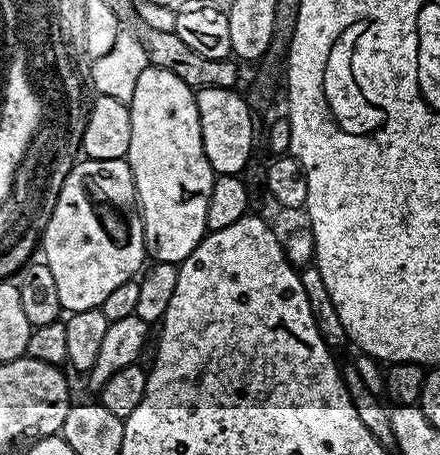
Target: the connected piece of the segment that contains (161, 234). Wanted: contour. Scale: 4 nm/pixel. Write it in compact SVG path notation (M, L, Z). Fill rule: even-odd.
M147 66L136 78L130 117L132 142L125 159L132 170L134 194L142 213L146 254L151 261L179 265L208 231L208 198L216 175L204 154L195 89L168 70Z

